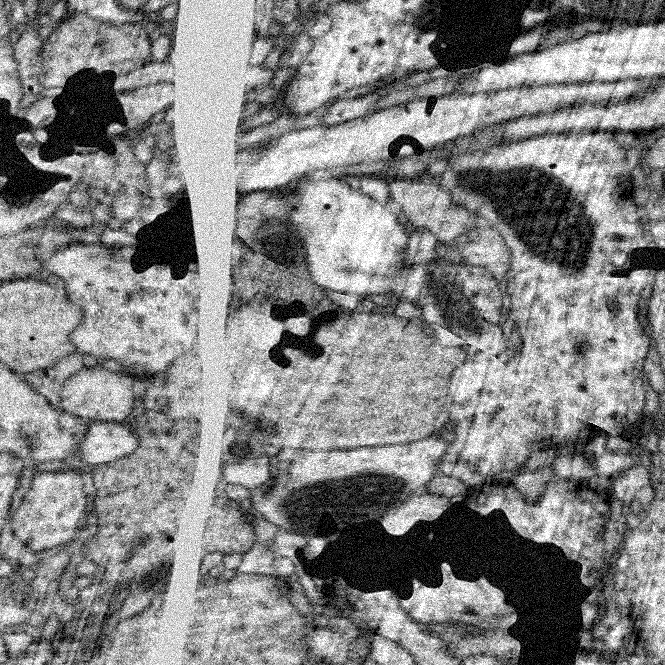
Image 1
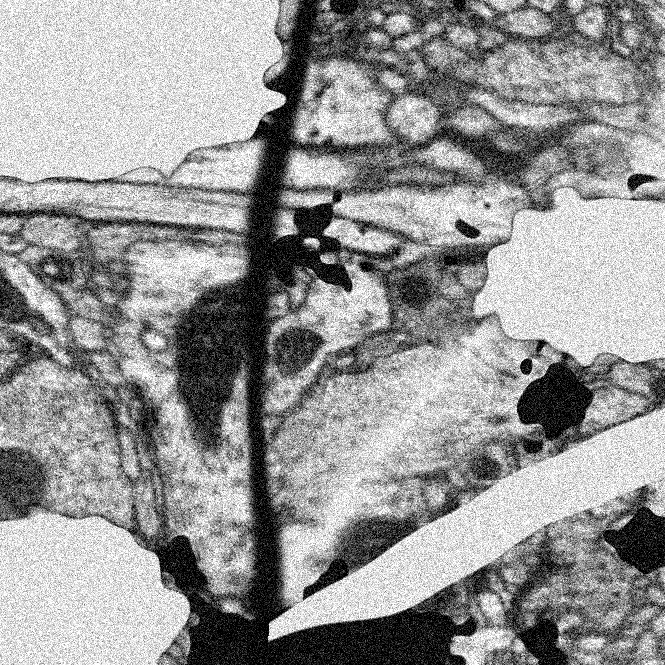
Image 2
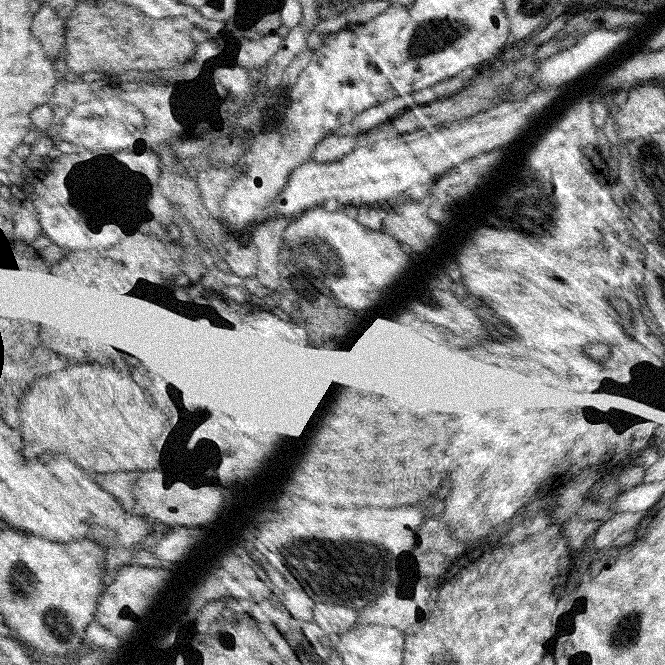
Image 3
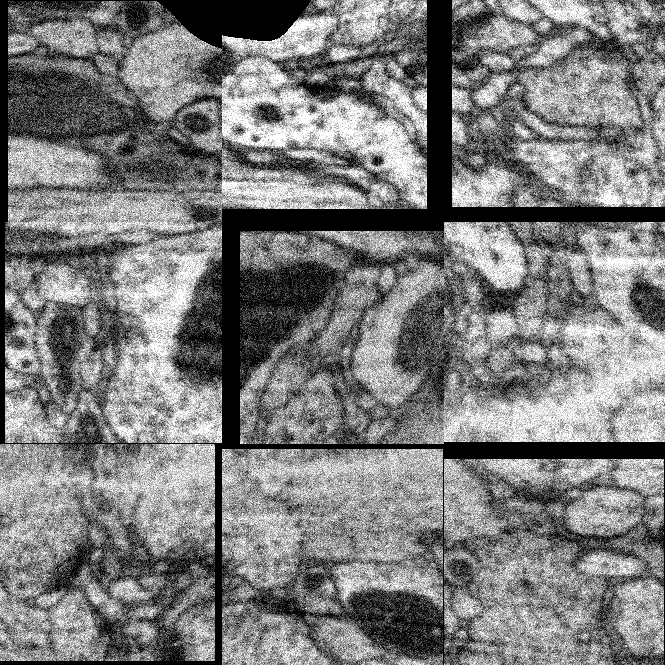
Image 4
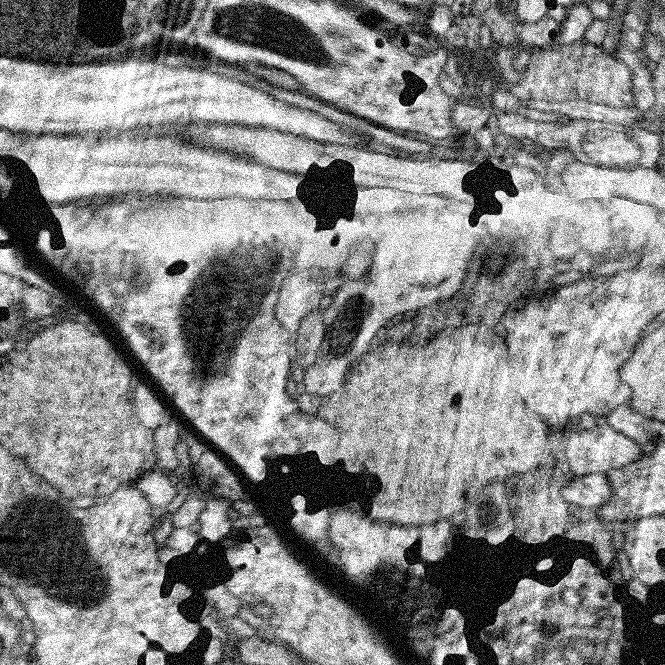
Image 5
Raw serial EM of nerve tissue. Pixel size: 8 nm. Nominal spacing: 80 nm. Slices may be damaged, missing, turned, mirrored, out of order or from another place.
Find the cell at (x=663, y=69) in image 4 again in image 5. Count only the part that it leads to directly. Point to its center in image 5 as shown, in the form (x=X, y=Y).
(x=642, y=85)

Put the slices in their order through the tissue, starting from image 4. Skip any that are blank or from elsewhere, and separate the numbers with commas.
4, 3, 1, 5, 2

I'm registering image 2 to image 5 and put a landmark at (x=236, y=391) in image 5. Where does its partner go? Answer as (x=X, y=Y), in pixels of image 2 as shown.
(x=228, y=420)

